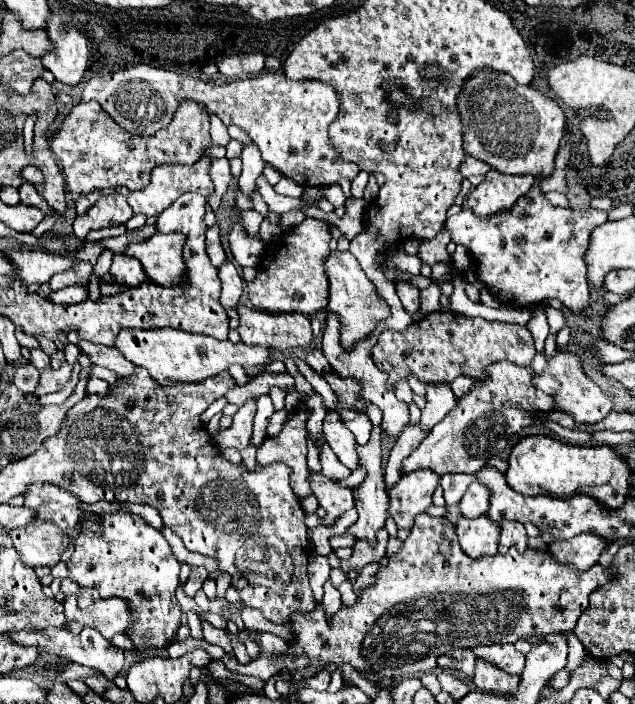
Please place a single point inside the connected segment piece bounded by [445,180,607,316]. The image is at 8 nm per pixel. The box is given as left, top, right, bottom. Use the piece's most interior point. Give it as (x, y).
(535, 252)

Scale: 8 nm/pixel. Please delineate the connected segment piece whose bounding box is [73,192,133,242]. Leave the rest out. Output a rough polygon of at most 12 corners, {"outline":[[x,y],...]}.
{"outline":[[103,192],[99,202],[77,216],[73,228],[79,242],[87,234],[133,216],[127,198]]}

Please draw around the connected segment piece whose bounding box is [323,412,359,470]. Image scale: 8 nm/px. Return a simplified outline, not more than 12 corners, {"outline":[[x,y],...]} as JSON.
{"outline":[[327,412],[323,432],[339,462],[359,468],[355,438],[337,412]]}

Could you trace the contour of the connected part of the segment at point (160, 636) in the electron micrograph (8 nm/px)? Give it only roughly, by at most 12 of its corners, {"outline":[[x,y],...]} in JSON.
{"outline":[[129,512],[77,524],[69,578],[129,602],[133,650],[167,648],[180,563]]}

